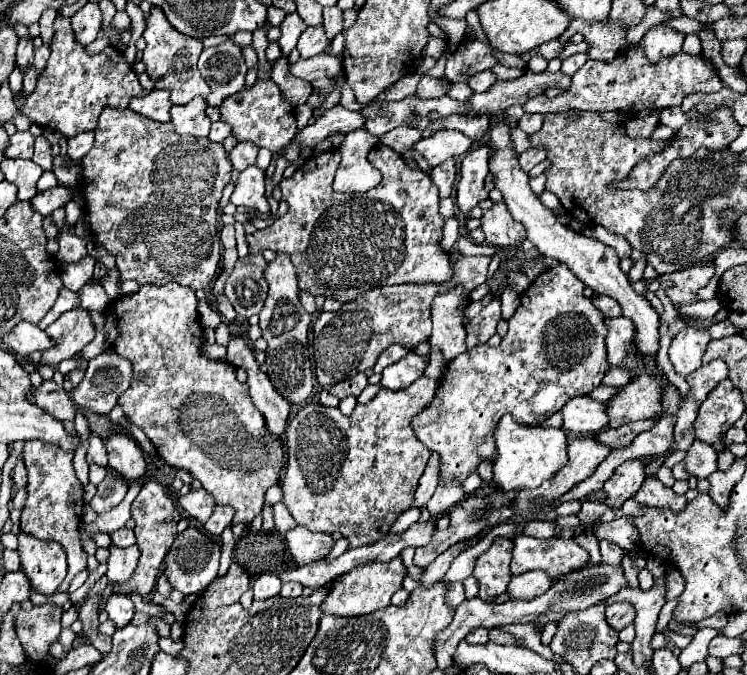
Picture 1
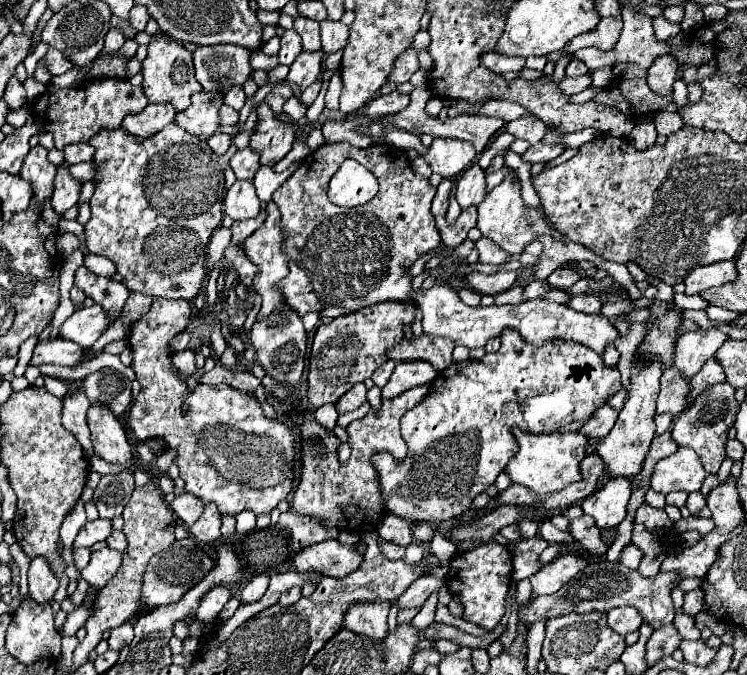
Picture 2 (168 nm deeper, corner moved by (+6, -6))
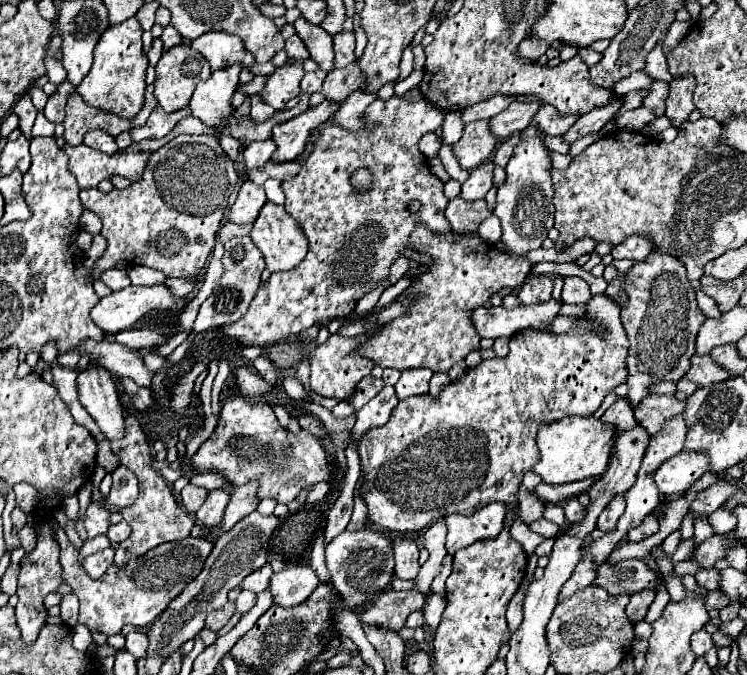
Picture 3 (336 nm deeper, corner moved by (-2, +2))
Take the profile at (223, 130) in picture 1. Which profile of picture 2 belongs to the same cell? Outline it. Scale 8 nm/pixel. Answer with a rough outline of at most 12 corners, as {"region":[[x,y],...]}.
{"region":[[215,134],[209,138],[209,148],[223,156],[229,150],[231,136]]}

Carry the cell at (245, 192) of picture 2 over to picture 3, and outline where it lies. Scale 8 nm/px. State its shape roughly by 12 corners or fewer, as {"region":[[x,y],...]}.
{"region":[[247,178],[229,214],[235,224],[255,222],[267,202],[263,186]]}

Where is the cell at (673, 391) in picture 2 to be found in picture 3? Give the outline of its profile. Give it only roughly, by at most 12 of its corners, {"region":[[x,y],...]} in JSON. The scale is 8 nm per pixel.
{"region":[[693,356],[683,378],[705,388],[729,374],[711,356]]}

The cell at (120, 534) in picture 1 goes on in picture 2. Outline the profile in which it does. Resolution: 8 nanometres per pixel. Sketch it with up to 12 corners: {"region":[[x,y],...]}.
{"region":[[113,530],[107,546],[123,552],[127,538],[121,530]]}

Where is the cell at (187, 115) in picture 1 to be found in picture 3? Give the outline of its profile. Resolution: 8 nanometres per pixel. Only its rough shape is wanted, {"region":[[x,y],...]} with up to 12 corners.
{"region":[[241,66],[213,72],[189,102],[207,126],[233,114]]}

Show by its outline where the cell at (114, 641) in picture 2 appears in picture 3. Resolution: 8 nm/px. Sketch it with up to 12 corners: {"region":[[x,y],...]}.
{"region":[[143,630],[125,636],[125,648],[141,658],[147,652],[147,640]]}

